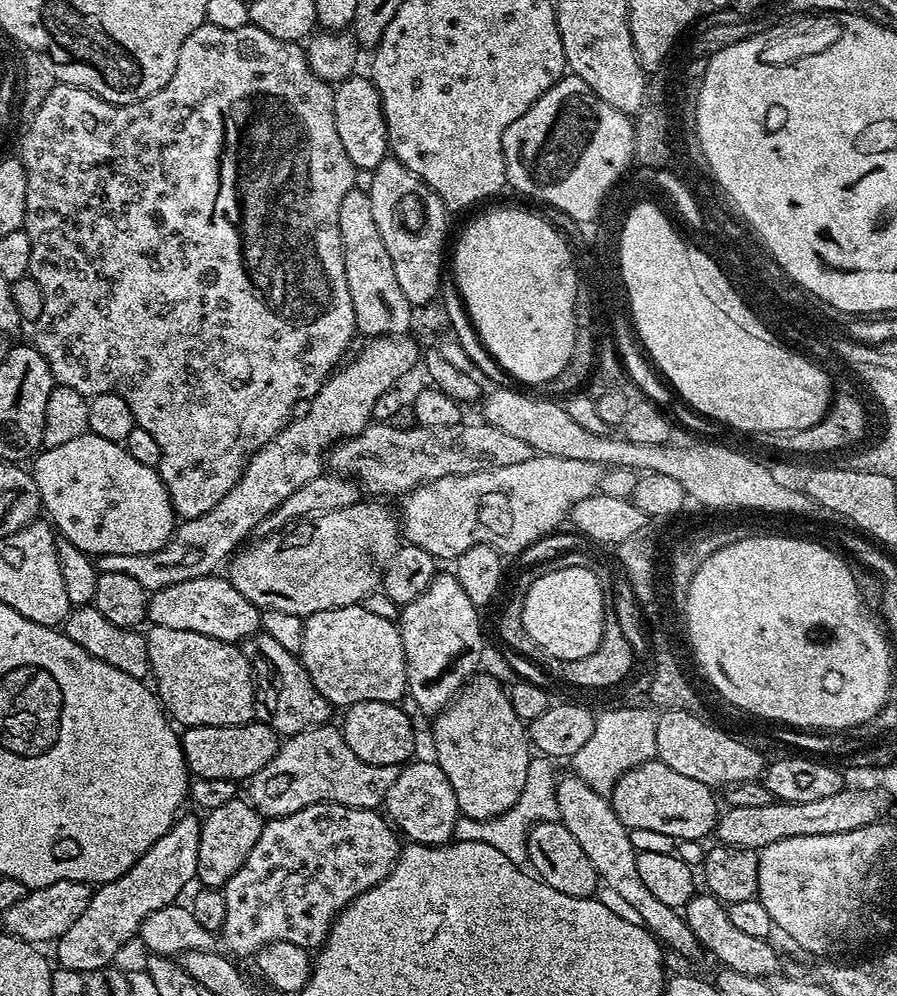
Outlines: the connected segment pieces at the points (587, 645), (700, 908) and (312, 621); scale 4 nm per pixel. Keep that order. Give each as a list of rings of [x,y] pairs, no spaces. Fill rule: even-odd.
[[[556,567],[523,589],[522,624],[544,656],[553,656],[556,662],[586,658],[586,654],[594,654],[598,642],[602,642],[605,595],[606,590],[592,568]]]
[[[711,894],[693,896],[692,901],[684,905],[682,915],[701,947],[706,952],[712,952],[713,958],[718,962],[717,965],[738,970],[738,974],[750,974],[761,978],[772,978],[777,975],[776,967],[781,960],[777,949],[768,940],[750,938],[750,934],[738,930],[738,926],[734,926],[734,922],[728,917],[727,907],[715,896]]]
[[[351,604],[345,608],[335,608],[334,610],[322,610],[307,617],[304,621],[304,633],[302,634],[302,650],[298,655],[304,665],[304,669],[310,674],[310,678],[314,682],[316,692],[322,694],[322,698],[326,698],[329,705],[336,707],[337,704],[340,710],[347,710],[349,706],[358,702],[386,702],[387,704],[394,704],[405,699],[408,690],[408,683],[406,682],[406,658],[402,650],[402,638],[400,637],[399,627],[391,620],[378,618],[378,614],[370,614],[370,610],[360,604]]]

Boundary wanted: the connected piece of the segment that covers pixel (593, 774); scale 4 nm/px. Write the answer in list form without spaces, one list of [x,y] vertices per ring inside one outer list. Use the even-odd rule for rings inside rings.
[[[652,708],[601,711],[596,718],[594,734],[586,746],[571,757],[571,771],[595,792],[611,793],[622,774],[656,756],[656,718],[657,713]]]

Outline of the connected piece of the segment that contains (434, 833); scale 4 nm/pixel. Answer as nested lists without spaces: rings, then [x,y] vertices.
[[[413,759],[403,765],[382,805],[387,819],[414,844],[446,844],[453,839],[453,832],[460,807],[454,798],[450,778],[431,759]]]

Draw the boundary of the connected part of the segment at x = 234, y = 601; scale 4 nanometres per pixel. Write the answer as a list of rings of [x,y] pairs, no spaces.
[[[213,574],[202,578],[190,578],[190,582],[178,582],[148,597],[149,625],[170,626],[170,630],[194,630],[194,634],[206,634],[206,638],[218,638],[228,644],[236,644],[261,631],[261,609],[244,598],[223,575]]]

